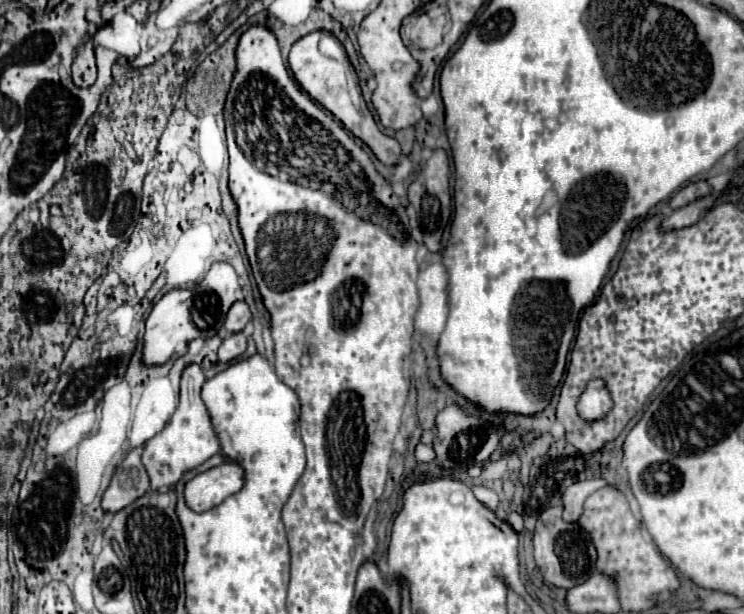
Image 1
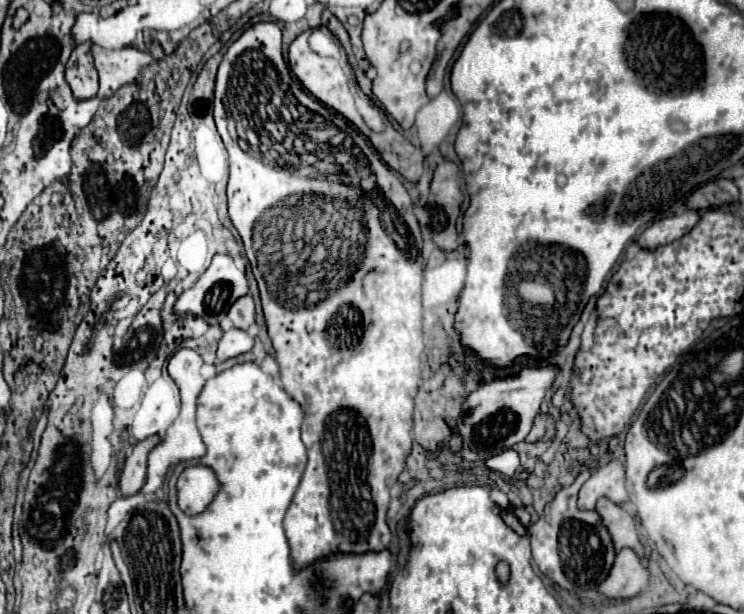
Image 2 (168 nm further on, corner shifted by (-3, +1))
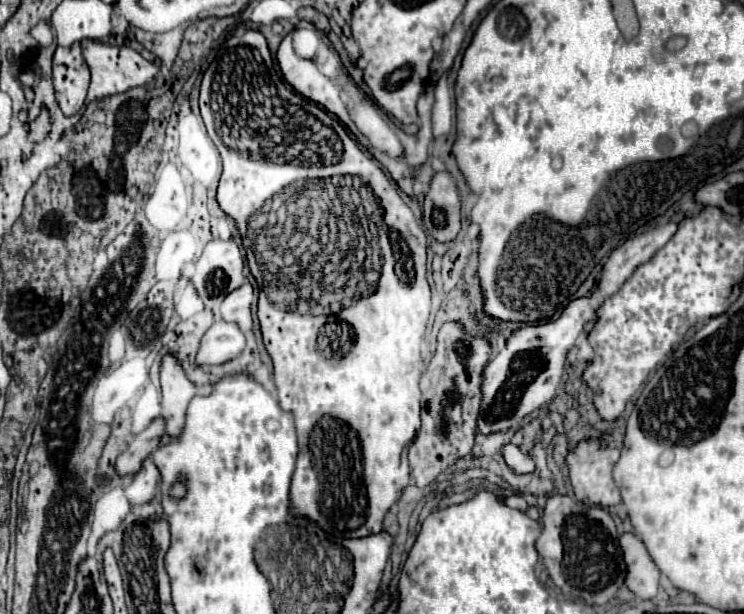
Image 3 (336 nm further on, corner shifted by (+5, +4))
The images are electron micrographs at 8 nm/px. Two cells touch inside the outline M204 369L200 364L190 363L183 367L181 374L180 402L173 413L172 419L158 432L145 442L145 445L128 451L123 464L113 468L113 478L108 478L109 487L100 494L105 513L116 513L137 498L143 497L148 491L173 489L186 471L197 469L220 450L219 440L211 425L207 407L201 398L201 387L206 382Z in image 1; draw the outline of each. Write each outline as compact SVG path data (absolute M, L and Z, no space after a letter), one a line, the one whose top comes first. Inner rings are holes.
M190 363L183 367L181 374L180 402L173 413L172 419L145 442L142 452L142 463L150 480L150 491L173 489L186 471L197 469L220 450L219 440L211 425L207 407L201 398L201 387L206 382L204 369L200 364Z
M144 445L128 451L123 464L113 468L113 478L108 478L109 487L100 494L103 501L98 504L102 506L105 513L116 513L131 502L150 491L150 480L146 468L142 463L142 452Z

